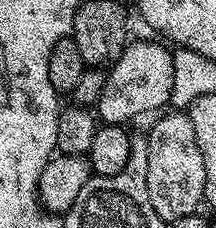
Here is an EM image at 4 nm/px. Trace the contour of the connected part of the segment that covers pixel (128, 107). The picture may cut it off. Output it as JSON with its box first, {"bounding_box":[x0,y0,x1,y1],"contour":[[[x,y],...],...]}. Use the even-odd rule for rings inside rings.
{"bounding_box":[96,39,174,125],"contour":[[[142,39],[139,43],[127,42],[122,56],[114,60],[106,71],[106,84],[96,104],[97,118],[103,124],[126,125],[129,124],[129,119],[134,119],[145,111],[161,112],[161,107],[171,102],[174,52],[165,42],[157,42],[153,43],[150,39]]]}

